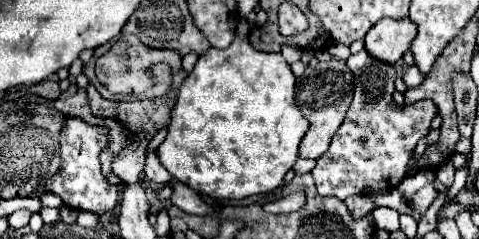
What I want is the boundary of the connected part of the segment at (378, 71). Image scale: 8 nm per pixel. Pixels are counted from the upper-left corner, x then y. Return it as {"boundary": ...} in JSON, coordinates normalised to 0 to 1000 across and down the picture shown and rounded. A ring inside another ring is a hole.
{"boundary":[[[754,213],[745,230],[733,230],[724,247],[724,280],[741,314],[737,431],[733,431],[733,448],[724,464],[724,498],[729,506],[712,515],[708,548],[691,582],[691,607],[687,607],[683,640],[662,665],[662,690],[649,715],[649,732],[658,749],[666,816],[695,816],[695,824],[708,824],[708,833],[720,833],[720,824],[729,824],[737,808],[770,816],[770,808],[820,799],[846,749],[850,674],[858,665],[858,640],[862,640],[871,590],[896,556],[896,523],[900,523],[900,498],[912,481],[912,448],[896,414],[891,423],[875,423],[875,439],[854,439],[854,448],[825,439],[825,423],[816,414],[820,372],[825,372],[820,339],[829,322],[825,314],[825,280],[779,247],[762,213]]]}

